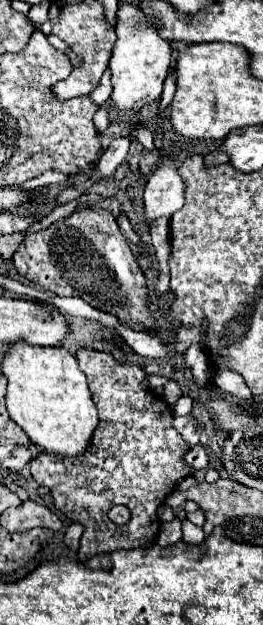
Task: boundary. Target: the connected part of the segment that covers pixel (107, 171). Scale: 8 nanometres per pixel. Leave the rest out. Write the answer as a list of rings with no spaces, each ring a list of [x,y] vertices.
[[[120,137],[110,143],[110,147],[102,153],[102,157],[94,165],[94,171],[98,173],[100,179],[108,179],[116,171],[116,167],[124,161],[124,157],[128,153],[128,147],[130,147],[128,137]]]

